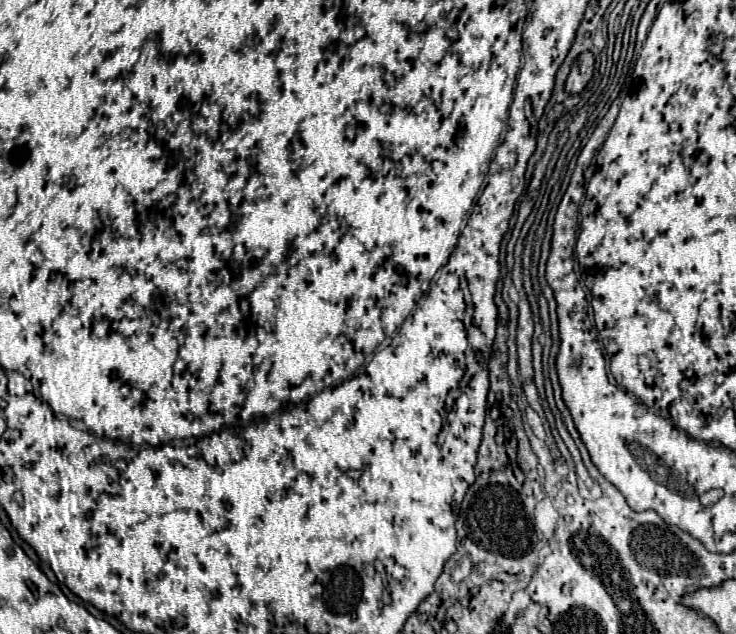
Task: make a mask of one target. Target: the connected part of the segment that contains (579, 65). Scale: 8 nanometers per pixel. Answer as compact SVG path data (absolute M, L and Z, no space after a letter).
M582 52L572 64L572 70L566 80L566 92L578 94L592 78L592 70L594 70L594 56L590 52Z

